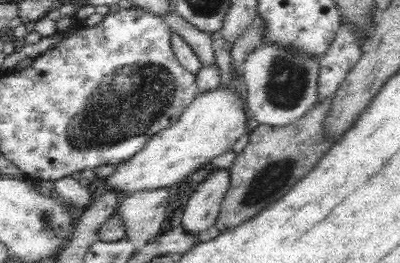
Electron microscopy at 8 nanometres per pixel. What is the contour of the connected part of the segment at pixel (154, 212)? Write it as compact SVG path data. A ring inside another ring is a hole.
M168 189L130 193L114 213L122 223L124 239L140 247L152 243L168 225L168 199Z

